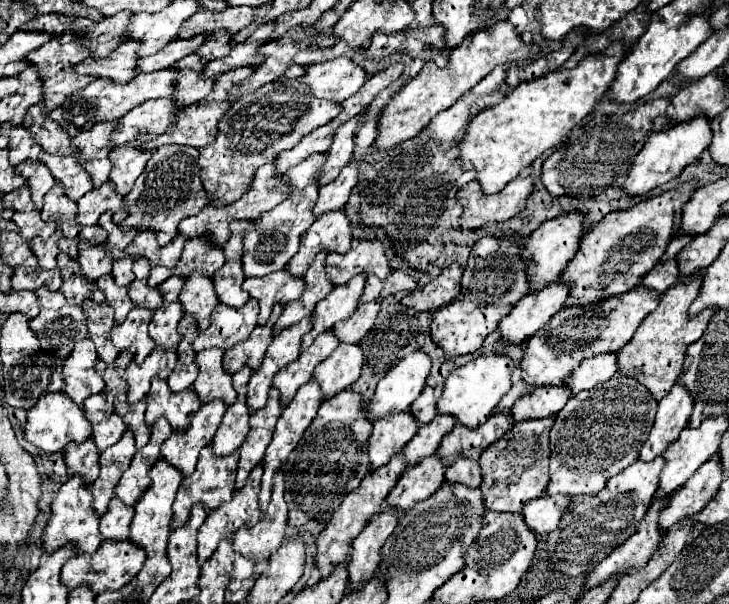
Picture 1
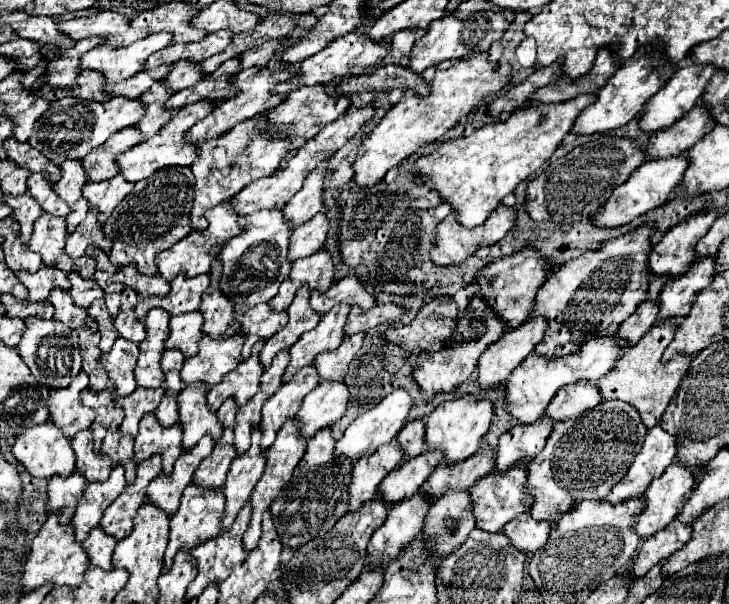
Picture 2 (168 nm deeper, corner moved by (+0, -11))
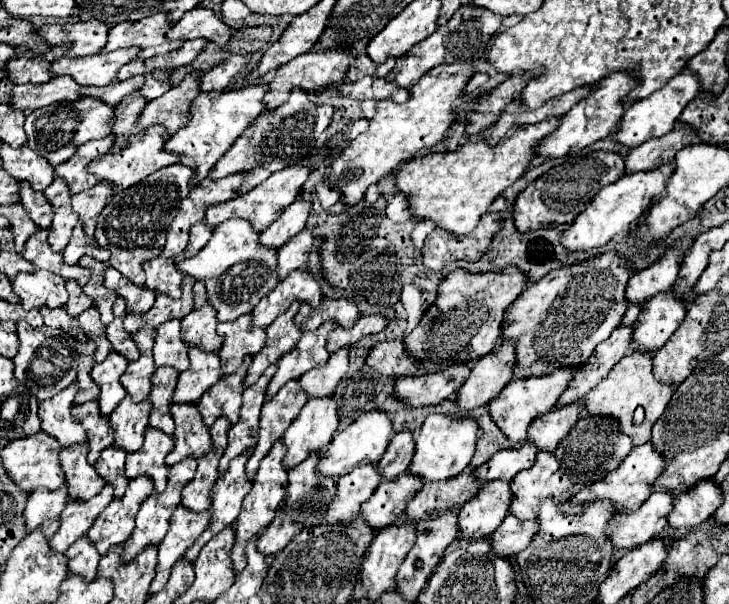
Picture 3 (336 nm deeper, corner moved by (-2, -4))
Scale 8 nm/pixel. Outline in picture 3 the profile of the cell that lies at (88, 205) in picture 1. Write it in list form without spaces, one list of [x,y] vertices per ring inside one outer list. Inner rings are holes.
[[[79,224],[77,228],[73,228],[71,240],[63,250],[63,260],[65,260],[65,264],[77,264],[81,256],[91,256],[99,262],[109,262],[109,250],[107,248],[97,248],[93,244],[93,238],[85,236],[83,228]]]

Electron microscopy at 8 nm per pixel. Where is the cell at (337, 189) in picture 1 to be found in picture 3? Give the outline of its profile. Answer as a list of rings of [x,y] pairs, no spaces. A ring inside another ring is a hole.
[[[305,228],[299,232],[297,238],[293,238],[285,248],[277,252],[277,276],[279,280],[285,280],[293,270],[301,270],[307,266],[307,258],[313,244],[313,232],[311,228]]]

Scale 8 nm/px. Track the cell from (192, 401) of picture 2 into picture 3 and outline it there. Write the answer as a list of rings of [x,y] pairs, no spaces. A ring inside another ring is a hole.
[[[173,404],[171,416],[175,420],[175,446],[165,458],[167,468],[189,456],[201,458],[205,452],[209,452],[209,428],[205,428],[195,404]]]

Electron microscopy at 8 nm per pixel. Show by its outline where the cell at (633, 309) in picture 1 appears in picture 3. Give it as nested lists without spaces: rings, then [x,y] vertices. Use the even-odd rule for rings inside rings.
[[[561,368],[561,372],[553,372],[553,376],[541,376],[533,380],[511,380],[505,390],[501,390],[501,394],[489,402],[489,414],[493,422],[509,440],[523,442],[529,424],[553,408],[557,396],[565,392],[565,384],[569,384],[569,376],[573,376],[573,372],[577,372],[577,368]]]

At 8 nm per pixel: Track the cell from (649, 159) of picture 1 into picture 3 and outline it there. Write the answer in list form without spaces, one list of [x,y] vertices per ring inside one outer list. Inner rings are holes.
[[[665,164],[653,172],[639,172],[631,176],[621,176],[617,182],[605,186],[597,192],[597,196],[589,202],[589,206],[573,220],[573,224],[563,232],[561,244],[567,252],[587,252],[593,248],[605,246],[615,236],[625,236],[631,228],[631,222],[635,222],[639,216],[643,216],[649,210],[649,204],[661,188],[665,188],[665,180],[669,180],[669,172],[673,170],[673,164]]]

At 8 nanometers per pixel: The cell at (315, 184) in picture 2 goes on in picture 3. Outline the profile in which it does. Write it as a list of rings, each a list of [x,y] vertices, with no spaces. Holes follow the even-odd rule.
[[[301,198],[295,200],[289,208],[285,208],[285,212],[281,212],[281,216],[265,232],[261,232],[259,244],[273,250],[279,250],[281,246],[285,246],[293,236],[297,236],[297,232],[305,228],[309,210],[311,210],[309,202]]]

